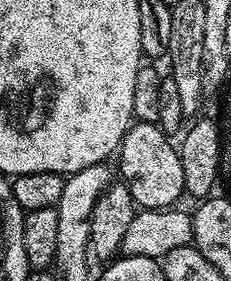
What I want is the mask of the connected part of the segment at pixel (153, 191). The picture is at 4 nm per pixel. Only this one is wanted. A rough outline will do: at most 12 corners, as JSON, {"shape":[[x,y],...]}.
{"shape":[[131,123],[116,161],[139,209],[184,196],[179,149]]}

